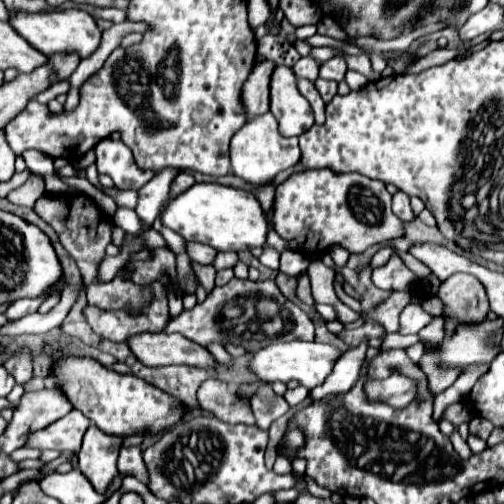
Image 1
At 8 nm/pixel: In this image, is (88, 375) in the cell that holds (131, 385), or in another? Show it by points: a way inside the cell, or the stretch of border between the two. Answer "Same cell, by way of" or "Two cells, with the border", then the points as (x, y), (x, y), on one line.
Same cell, by way of (110, 384)

